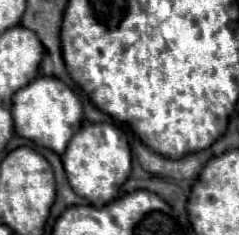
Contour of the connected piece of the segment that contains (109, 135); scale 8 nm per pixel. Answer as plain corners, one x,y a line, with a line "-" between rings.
84,122
84,126
74,134
70,140
64,156
64,170
68,174
68,182
72,190
90,200
92,206
106,206
118,196
120,186
128,180
132,170
132,154
126,136
112,124
90,124

